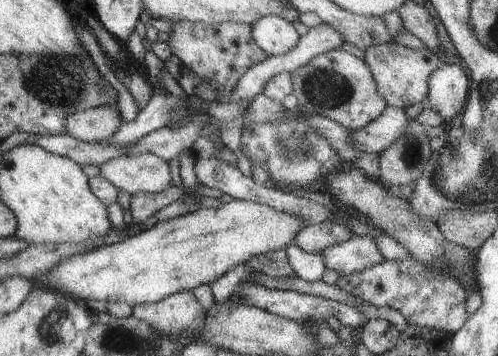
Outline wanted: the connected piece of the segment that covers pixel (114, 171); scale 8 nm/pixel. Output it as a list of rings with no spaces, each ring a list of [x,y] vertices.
[[[154,154],[117,157],[99,167],[102,177],[131,195],[136,192],[163,192],[171,186],[168,162]]]

